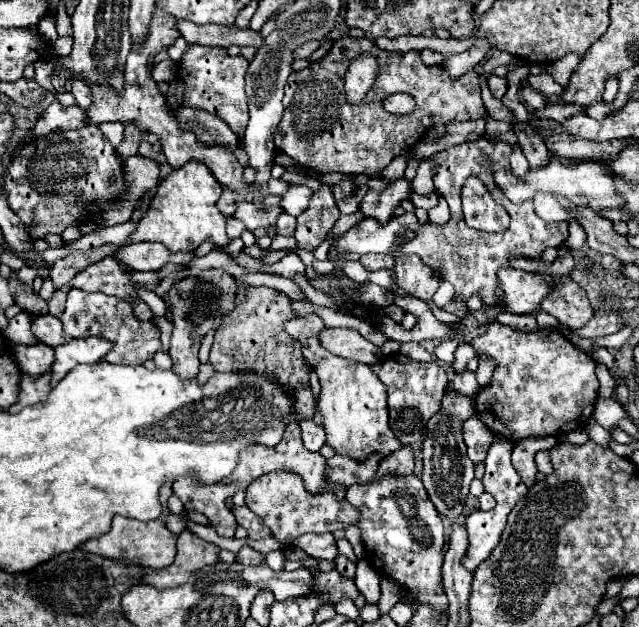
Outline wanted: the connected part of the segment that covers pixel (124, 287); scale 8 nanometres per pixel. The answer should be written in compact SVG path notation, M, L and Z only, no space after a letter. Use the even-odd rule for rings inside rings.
M103 258L101 262L89 264L85 270L77 272L75 284L85 292L103 292L129 300L129 296L137 296L133 286L135 276L137 272L125 274L115 258Z

